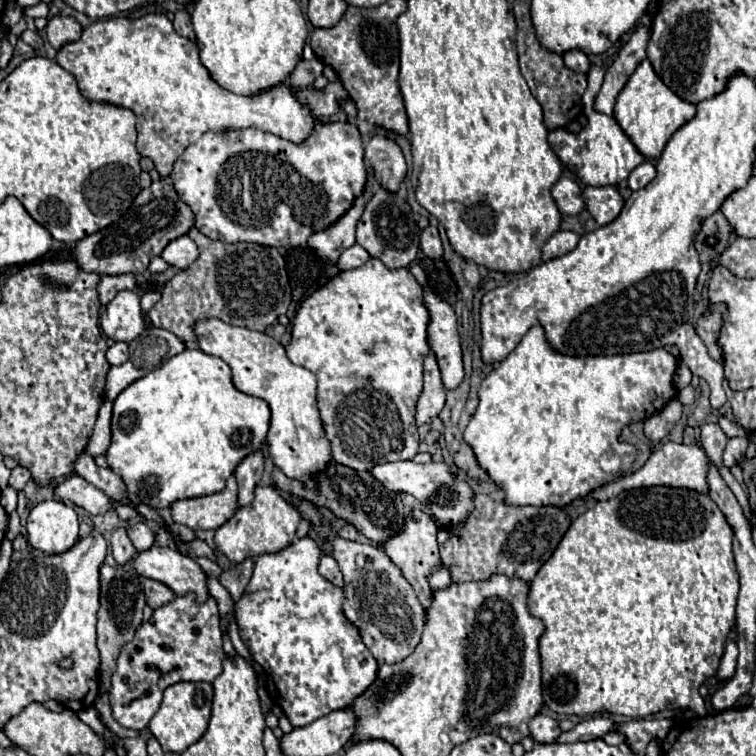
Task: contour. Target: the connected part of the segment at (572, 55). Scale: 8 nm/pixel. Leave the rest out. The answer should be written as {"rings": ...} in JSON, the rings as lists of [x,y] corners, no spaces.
{"rings":[[[579,50],[565,52],[563,60],[565,60],[565,66],[575,70],[575,72],[587,72],[589,70],[589,58],[583,52],[579,52]]]}

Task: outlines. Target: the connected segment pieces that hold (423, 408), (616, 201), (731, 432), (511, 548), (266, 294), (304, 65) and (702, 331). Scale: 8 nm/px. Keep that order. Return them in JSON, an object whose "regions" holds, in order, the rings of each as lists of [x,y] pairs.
{"regions":[[[[433,352],[425,356],[425,388],[417,402],[417,424],[431,422],[445,406],[445,386],[441,382],[441,372]]],[[[587,186],[581,196],[587,210],[597,220],[599,226],[611,224],[621,214],[621,208],[625,204],[623,196],[613,186],[599,186],[599,188]]],[[[717,416],[717,424],[721,426],[721,430],[727,434],[727,438],[735,438],[735,436],[741,436],[741,434],[747,434],[747,430],[745,428],[741,428],[737,422],[731,422],[731,420],[727,420],[725,416]]],[[[475,496],[471,518],[455,530],[439,530],[437,542],[441,562],[451,568],[453,582],[487,580],[491,574],[519,576],[527,582],[535,578],[539,568],[551,558],[553,550],[571,526],[565,508],[559,506],[509,506],[501,496]]],[[[197,228],[189,230],[189,238],[199,248],[199,258],[163,286],[161,300],[147,312],[155,328],[173,332],[179,340],[191,342],[193,322],[201,318],[219,318],[227,324],[245,326],[263,332],[281,314],[287,312],[291,302],[291,284],[283,256],[271,248],[253,242],[217,242],[203,236]]],[[[317,58],[301,60],[301,64],[297,64],[297,68],[291,72],[289,84],[293,88],[305,88],[305,86],[311,86],[315,78],[319,78],[321,74],[323,74],[323,64]]],[[[713,306],[713,312],[711,314],[703,314],[703,318],[699,318],[695,330],[697,334],[701,336],[701,340],[705,342],[709,354],[721,362],[721,348],[717,344],[717,330],[721,328],[723,324],[723,316],[725,316],[725,306]]]]}

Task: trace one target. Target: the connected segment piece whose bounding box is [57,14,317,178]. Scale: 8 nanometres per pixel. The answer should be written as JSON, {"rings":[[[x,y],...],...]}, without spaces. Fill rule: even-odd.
{"rings":[[[147,14],[141,18],[119,16],[95,22],[83,30],[77,42],[65,44],[57,52],[57,62],[77,78],[85,98],[135,112],[137,150],[141,156],[153,160],[161,178],[171,176],[181,152],[207,130],[259,128],[293,144],[303,144],[317,126],[313,112],[283,82],[253,96],[223,90],[201,66],[197,44],[179,36],[165,14]],[[67,50],[79,50],[77,58],[69,60]]]}

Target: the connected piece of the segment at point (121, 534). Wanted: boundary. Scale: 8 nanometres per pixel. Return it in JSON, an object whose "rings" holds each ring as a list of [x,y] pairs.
{"rings":[[[119,528],[113,532],[111,536],[111,552],[113,552],[113,558],[117,560],[117,564],[125,564],[129,560],[133,560],[135,556],[135,548],[127,536],[127,528]]]}

